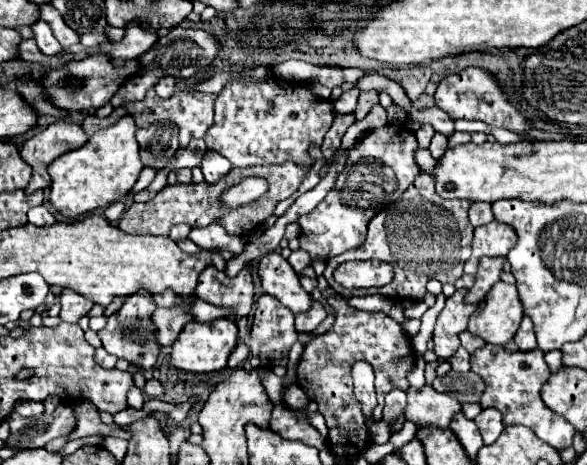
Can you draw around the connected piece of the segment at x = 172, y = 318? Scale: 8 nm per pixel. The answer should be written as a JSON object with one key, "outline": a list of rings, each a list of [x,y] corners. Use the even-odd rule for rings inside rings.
{"outline":[[[178,303],[178,305],[170,307],[170,309],[156,309],[156,311],[154,311],[152,319],[154,319],[154,323],[156,323],[158,331],[160,331],[156,341],[158,341],[162,347],[172,345],[172,343],[176,341],[176,337],[178,337],[178,331],[180,331],[188,321],[192,321],[190,307],[192,307],[190,303]]]}

